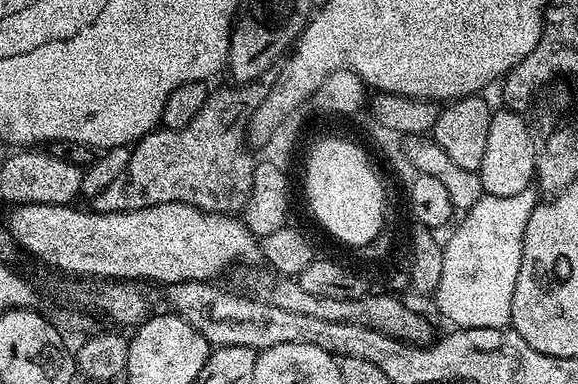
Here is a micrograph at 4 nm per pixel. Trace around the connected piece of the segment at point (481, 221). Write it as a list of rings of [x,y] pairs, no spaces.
[[[533,185],[516,192],[516,196],[492,196],[486,194],[473,208],[465,211],[462,223],[453,227],[454,235],[444,242],[444,269],[440,272],[440,284],[435,288],[432,301],[454,328],[500,328],[510,326],[512,316],[512,292],[516,292],[516,276],[520,276],[520,260],[524,248],[524,232],[528,216],[538,207],[540,194]]]

